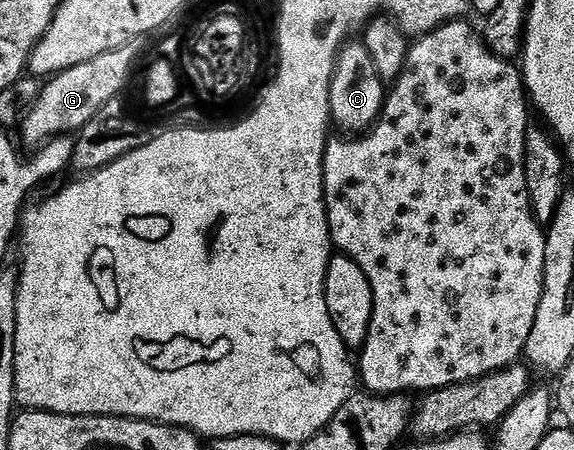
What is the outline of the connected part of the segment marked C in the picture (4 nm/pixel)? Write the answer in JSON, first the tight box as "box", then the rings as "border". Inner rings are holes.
{"box":[329,42,388,134],"border":[[[348,42],[339,49],[339,57],[335,60],[333,78],[329,86],[329,106],[331,107],[331,123],[343,134],[362,134],[372,128],[383,112],[383,104],[387,101],[388,85],[377,74],[377,66],[373,66],[373,58],[369,50],[361,42]]]}

